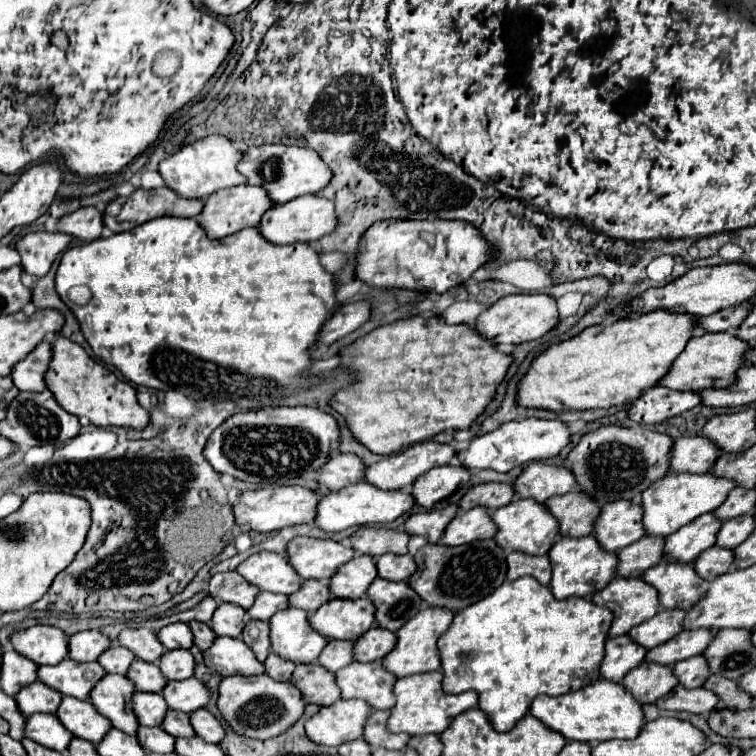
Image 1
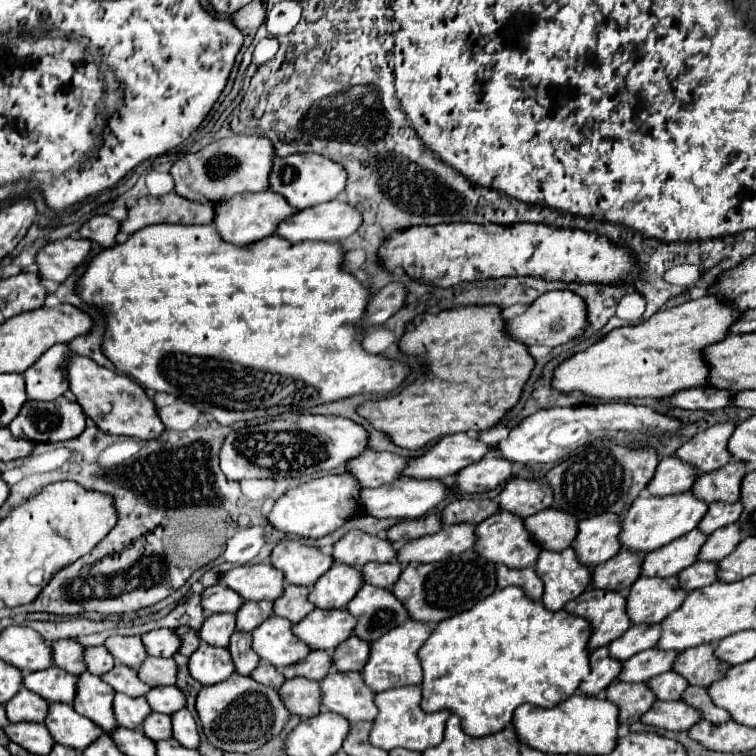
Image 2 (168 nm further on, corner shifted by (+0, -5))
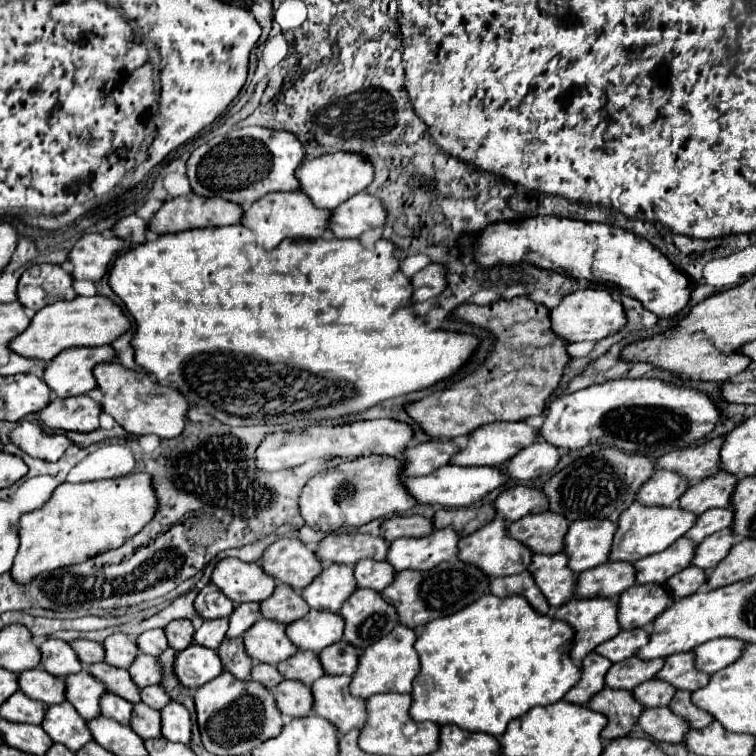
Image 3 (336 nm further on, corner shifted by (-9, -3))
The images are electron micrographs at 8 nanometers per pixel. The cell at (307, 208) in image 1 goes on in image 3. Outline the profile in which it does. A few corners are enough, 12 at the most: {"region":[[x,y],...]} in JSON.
{"region":[[358,193],[332,211],[334,237],[382,229],[382,201]]}

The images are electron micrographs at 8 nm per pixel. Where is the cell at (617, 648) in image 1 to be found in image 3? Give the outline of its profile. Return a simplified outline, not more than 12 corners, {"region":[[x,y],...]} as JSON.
{"region":[[590,653],[564,701],[586,705],[604,687],[610,661]]}

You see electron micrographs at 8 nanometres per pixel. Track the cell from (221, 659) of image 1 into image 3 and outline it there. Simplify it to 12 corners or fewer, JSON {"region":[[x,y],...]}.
{"region":[[192,643],[176,653],[174,675],[198,689],[220,673],[218,653]]}

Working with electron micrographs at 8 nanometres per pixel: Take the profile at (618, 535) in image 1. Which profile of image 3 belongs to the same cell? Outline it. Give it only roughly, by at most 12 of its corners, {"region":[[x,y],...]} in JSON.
{"region":[[608,519],[570,523],[564,537],[576,573],[606,561],[616,525]]}

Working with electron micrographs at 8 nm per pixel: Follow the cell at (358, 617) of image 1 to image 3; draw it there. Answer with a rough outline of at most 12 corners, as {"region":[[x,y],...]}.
{"region":[[310,609],[286,627],[298,649],[318,653],[342,639],[338,613]]}

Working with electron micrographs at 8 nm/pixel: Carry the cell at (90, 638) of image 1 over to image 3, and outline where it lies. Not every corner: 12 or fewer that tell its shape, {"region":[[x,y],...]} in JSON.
{"region":[[62,639],[40,645],[44,671],[62,679],[80,673],[82,663]]}

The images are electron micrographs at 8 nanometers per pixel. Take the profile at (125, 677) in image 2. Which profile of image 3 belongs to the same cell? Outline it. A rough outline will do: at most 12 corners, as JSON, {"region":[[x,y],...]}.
{"region":[[108,663],[84,667],[88,673],[130,703],[138,703],[138,687],[126,669]]}

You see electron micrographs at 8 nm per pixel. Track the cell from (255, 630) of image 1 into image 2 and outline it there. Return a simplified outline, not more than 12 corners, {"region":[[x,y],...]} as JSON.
{"region":[[233,633],[229,651],[237,673],[251,675],[259,657],[251,633]]}

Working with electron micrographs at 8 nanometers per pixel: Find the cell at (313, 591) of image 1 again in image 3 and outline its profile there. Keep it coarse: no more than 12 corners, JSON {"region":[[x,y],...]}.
{"region":[[278,583],[260,615],[278,623],[302,619],[302,595]]}

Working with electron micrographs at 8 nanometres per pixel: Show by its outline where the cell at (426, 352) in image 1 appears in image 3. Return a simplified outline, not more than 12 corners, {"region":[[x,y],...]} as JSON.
{"region":[[522,295],[454,317],[494,333],[462,381],[410,403],[436,439],[540,415],[570,361]]}

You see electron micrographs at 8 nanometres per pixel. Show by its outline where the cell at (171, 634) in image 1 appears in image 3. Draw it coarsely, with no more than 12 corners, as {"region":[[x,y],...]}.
{"region":[[164,629],[144,631],[136,645],[158,657],[166,647]]}

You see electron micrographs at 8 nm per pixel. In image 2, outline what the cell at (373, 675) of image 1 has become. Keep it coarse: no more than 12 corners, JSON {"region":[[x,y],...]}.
{"region":[[333,669],[323,707],[351,723],[377,717],[375,693],[359,671]]}

